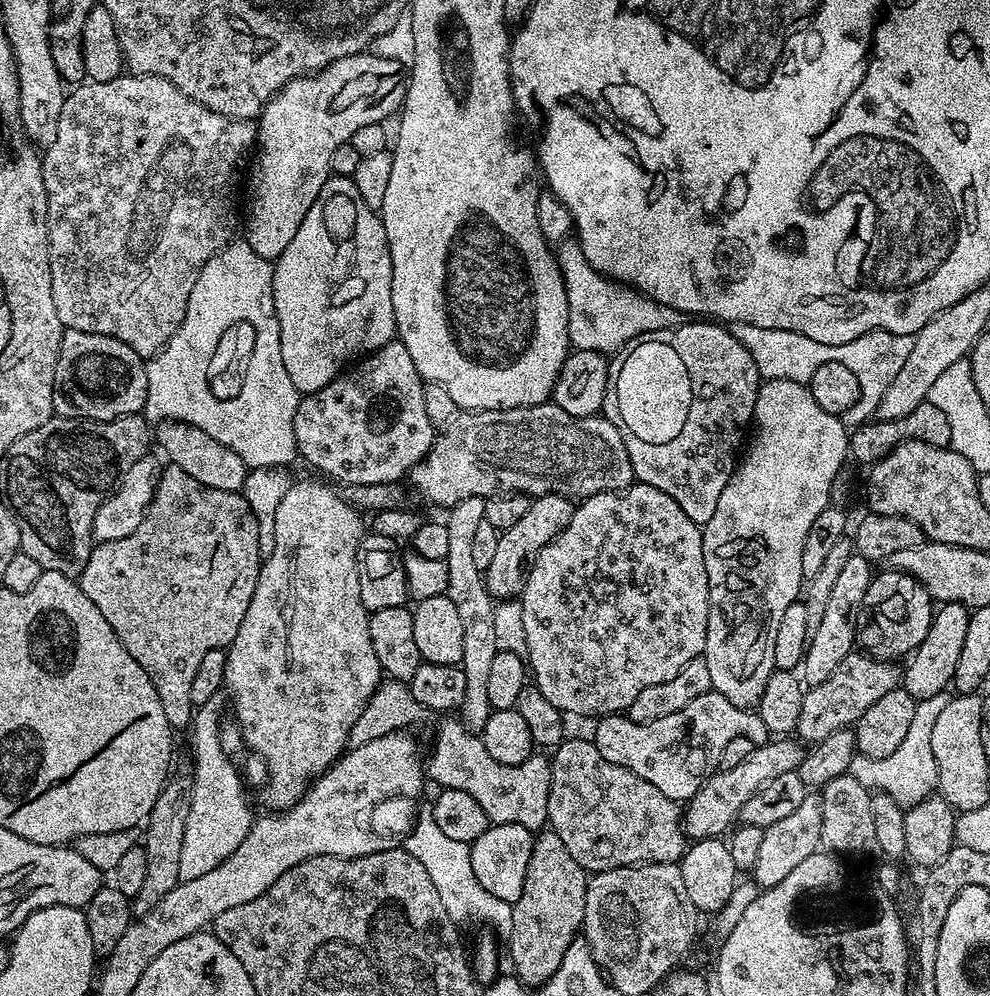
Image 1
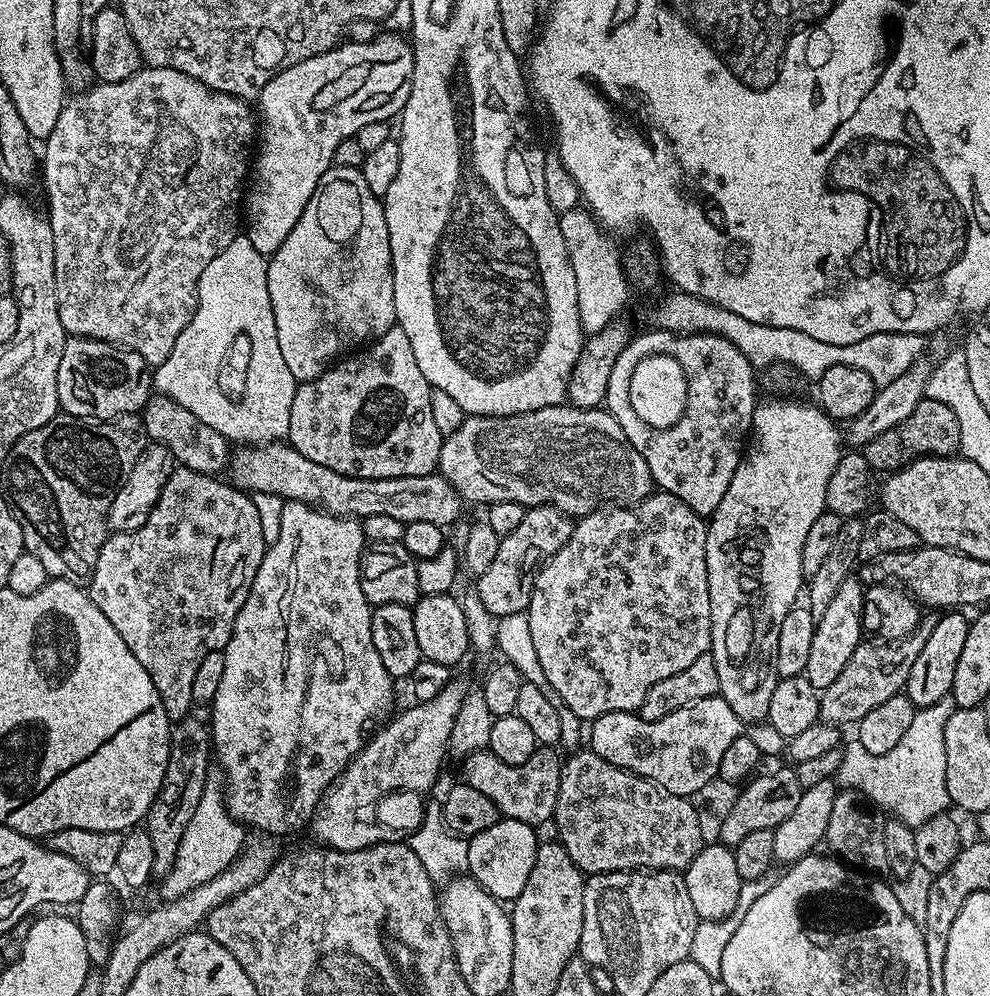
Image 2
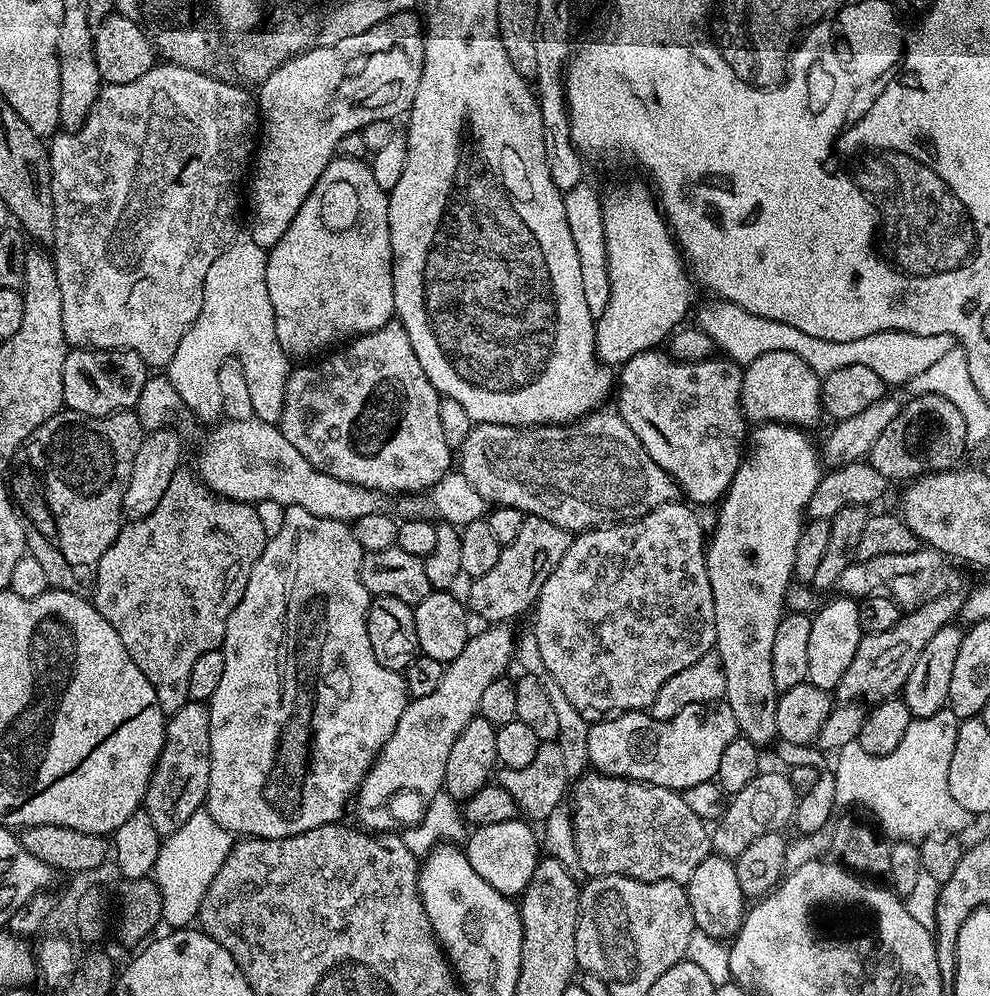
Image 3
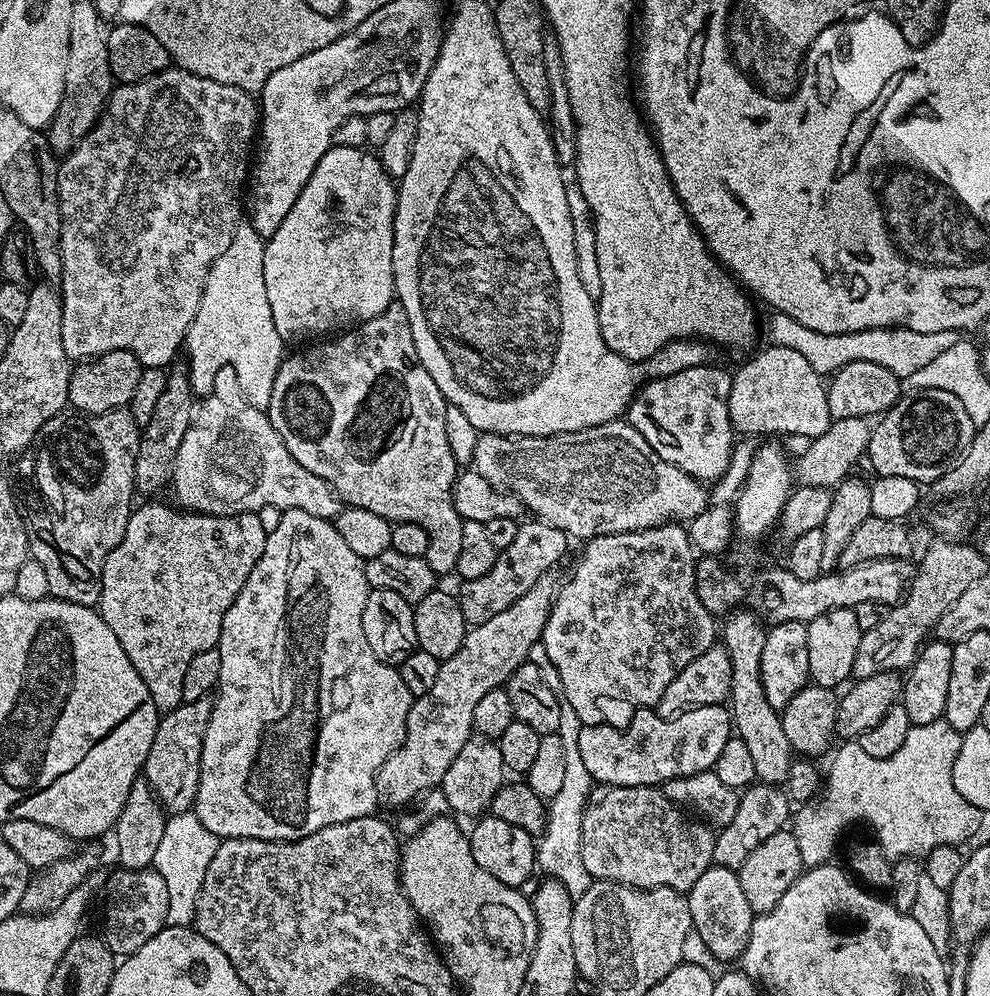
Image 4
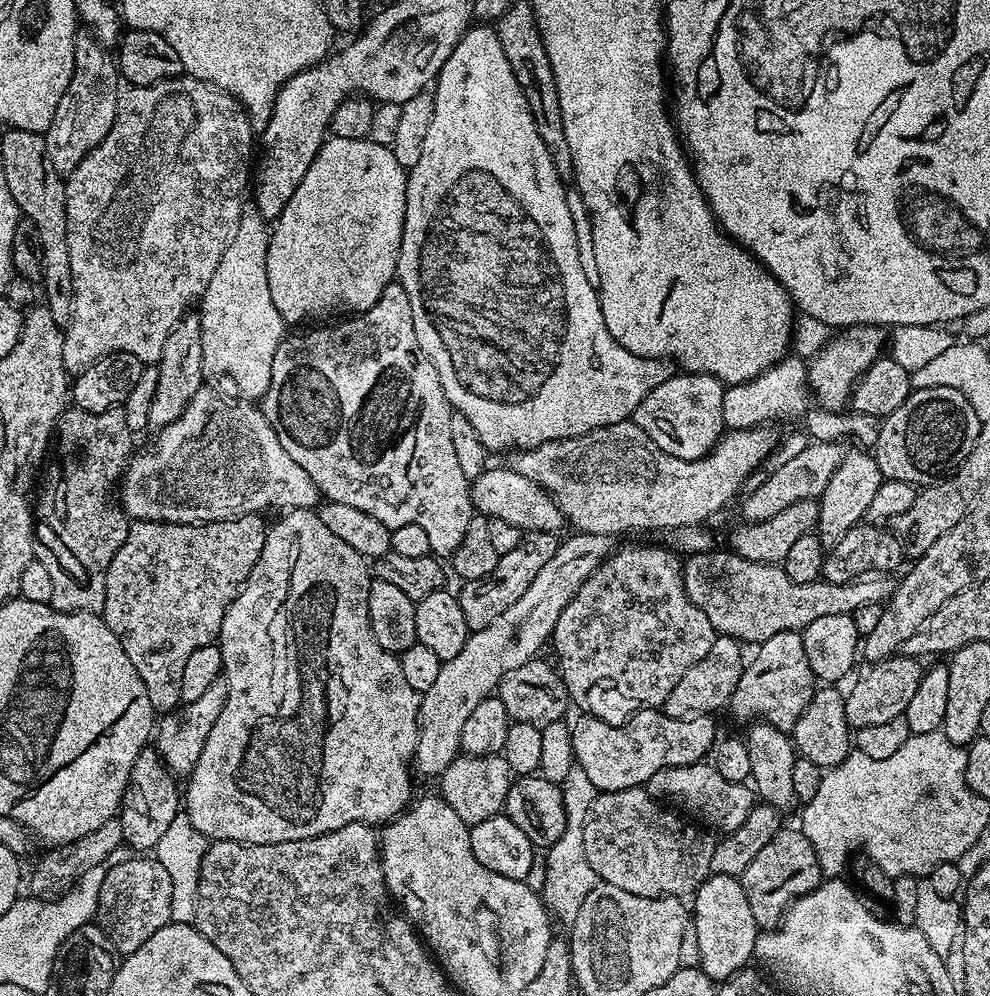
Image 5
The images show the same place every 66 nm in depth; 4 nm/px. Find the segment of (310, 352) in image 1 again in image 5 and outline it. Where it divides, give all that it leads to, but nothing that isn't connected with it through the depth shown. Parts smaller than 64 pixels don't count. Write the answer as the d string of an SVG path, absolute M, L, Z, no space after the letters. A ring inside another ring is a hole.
M332 136L325 139L324 144L318 150L318 154L310 162L310 168L298 182L294 194L286 202L286 210L271 225L268 237L268 253L266 254L266 278L270 286L270 298L274 298L274 306L278 314L284 319L285 325L300 324L303 320L316 322L319 316L332 316L335 312L340 314L359 314L370 310L378 298L382 298L382 290L386 290L388 284L393 283L396 276L396 263L402 246L402 230L406 218L406 186L408 185L408 172L398 162L396 155L392 153L391 147L386 144L374 142L371 138L366 140L355 140L354 138L338 138Z

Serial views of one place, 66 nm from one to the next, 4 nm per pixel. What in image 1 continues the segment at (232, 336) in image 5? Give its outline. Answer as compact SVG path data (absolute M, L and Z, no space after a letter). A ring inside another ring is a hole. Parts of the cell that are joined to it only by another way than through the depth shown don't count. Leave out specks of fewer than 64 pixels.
M233 239L221 252L214 254L214 258L206 262L206 266L202 266L202 274L198 274L198 282L194 282L194 290L190 290L190 302L186 306L186 318L182 318L182 326L178 326L167 346L146 364L148 393L142 413L144 419L149 422L181 420L184 424L198 426L198 430L206 430L210 438L222 442L222 446L230 446L230 450L234 450L238 458L248 463L249 469L283 469L298 456L294 438L294 414L298 410L302 394L296 389L294 382L290 382L290 374L286 374L286 365L282 362L282 342L278 334L272 289L273 267L273 261L254 254L247 239ZM239 324L249 324L252 327L252 349L244 364L244 377L240 380L240 389L233 396L216 396L208 375L212 372L212 363L215 362L228 331Z

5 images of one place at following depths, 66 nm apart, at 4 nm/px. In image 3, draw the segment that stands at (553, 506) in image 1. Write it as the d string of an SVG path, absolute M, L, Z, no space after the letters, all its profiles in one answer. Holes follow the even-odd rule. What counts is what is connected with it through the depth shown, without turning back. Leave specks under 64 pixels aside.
M525 515L522 522L522 531L514 538L514 542L503 545L498 554L498 563L494 565L482 578L472 580L469 583L468 596L466 595L466 604L473 617L481 616L488 620L489 625L503 624L512 621L514 616L520 616L524 611L531 609L535 605L538 594L546 582L546 578L562 562L562 554L570 550L572 545L573 533L565 530L562 526L554 526L554 522L546 522L546 518L541 516Z

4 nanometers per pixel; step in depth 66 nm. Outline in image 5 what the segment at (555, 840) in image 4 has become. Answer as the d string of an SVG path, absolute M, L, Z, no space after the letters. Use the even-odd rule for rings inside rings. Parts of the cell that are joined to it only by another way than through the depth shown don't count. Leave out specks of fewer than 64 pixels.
M578 766L570 768L569 777L561 784L561 792L566 806L566 830L563 831L562 837L558 838L558 842L552 844L545 853L547 874L542 899L553 917L558 922L560 920L564 927L570 928L578 918L578 913L587 895L600 883L599 876L596 875L593 866L586 859L583 841L586 818L589 816L589 810L591 810L598 793L586 772Z

